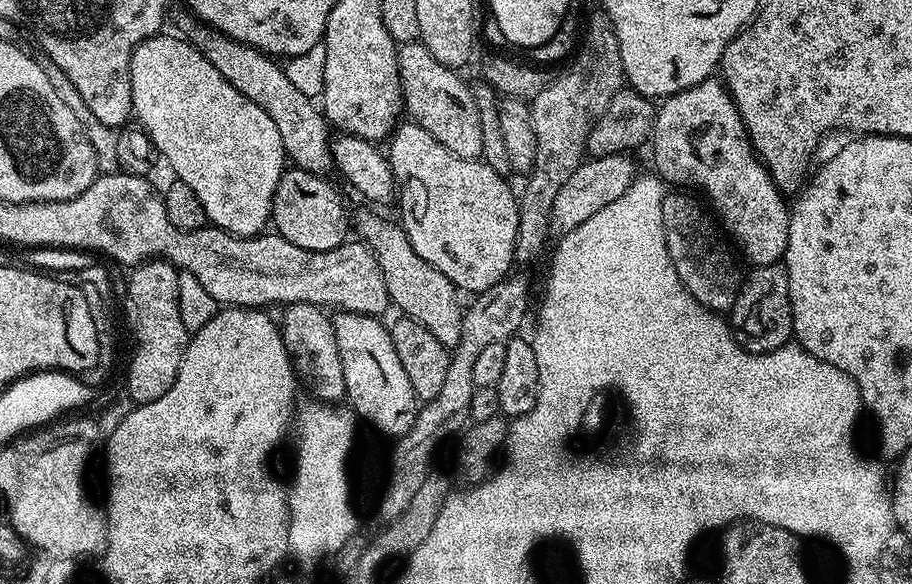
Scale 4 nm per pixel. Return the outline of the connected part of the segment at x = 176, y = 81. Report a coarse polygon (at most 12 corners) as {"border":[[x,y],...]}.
{"border":[[187,39],[132,51],[139,127],[211,227],[269,227],[274,118]]}

